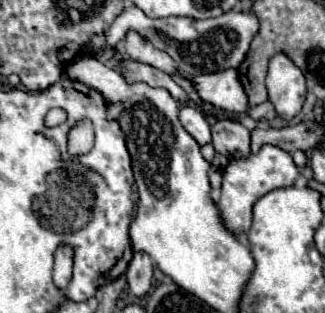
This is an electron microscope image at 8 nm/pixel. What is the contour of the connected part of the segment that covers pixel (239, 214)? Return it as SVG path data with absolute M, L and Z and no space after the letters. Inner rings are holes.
M264 145L256 155L248 155L248 157L238 157L232 159L224 171L222 171L222 195L218 205L220 217L226 225L226 229L238 237L240 233L250 231L250 223L252 223L252 205L266 193L270 193L272 189L278 187L290 187L294 185L298 177L298 167L294 165L290 153L282 151L276 145Z

